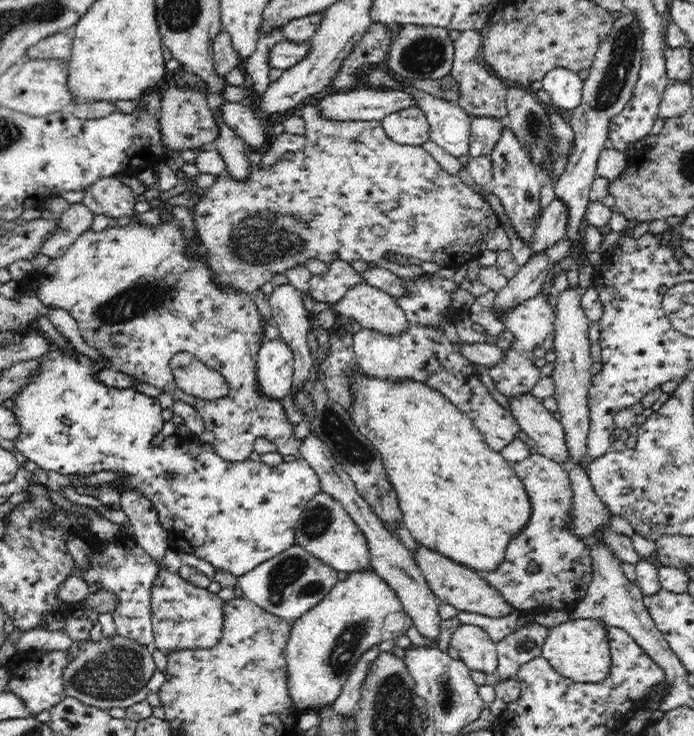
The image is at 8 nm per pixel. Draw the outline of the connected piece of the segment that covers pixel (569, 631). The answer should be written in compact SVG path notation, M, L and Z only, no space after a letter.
M570 619L551 629L541 656L562 676L576 682L599 683L611 669L610 643L606 625L596 619Z

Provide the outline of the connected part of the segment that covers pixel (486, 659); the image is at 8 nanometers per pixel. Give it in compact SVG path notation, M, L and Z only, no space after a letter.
M460 624L451 636L452 647L460 653L460 659L470 670L494 672L498 665L498 650L490 635L474 625Z

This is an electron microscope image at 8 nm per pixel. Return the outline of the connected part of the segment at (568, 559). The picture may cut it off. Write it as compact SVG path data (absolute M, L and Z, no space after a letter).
M540 453L512 465L527 490L532 514L525 528L510 540L504 562L492 571L481 572L482 578L498 590L514 610L535 610L540 614L565 610L570 613L584 600L594 569L587 544L565 528L574 496L568 473L561 463Z

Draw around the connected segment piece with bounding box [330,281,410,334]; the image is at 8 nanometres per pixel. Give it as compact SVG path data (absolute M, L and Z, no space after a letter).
M366 281L354 284L330 308L338 316L354 319L362 327L382 334L400 334L410 325L395 297Z

